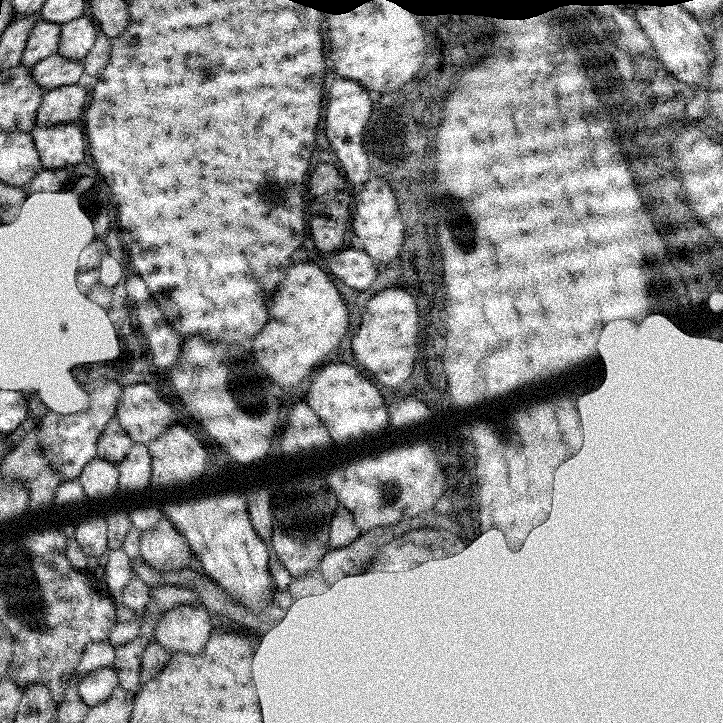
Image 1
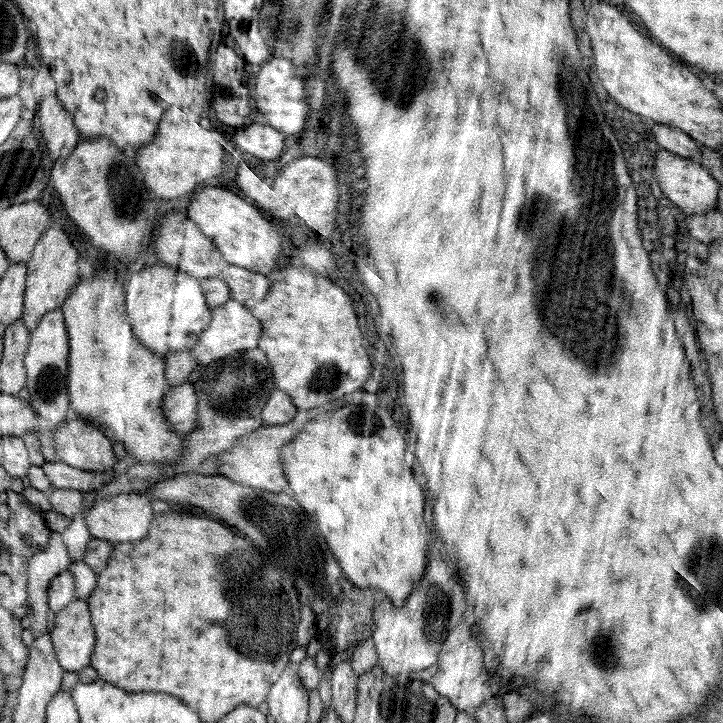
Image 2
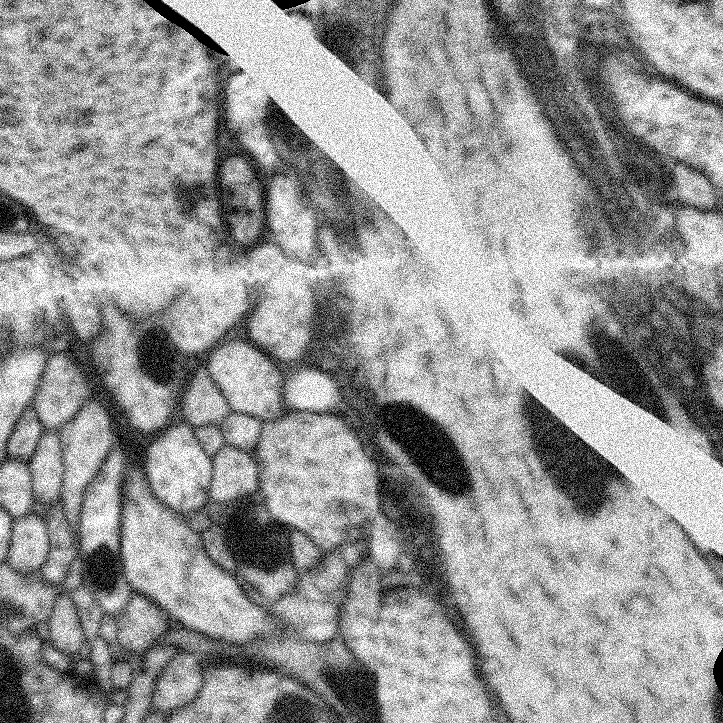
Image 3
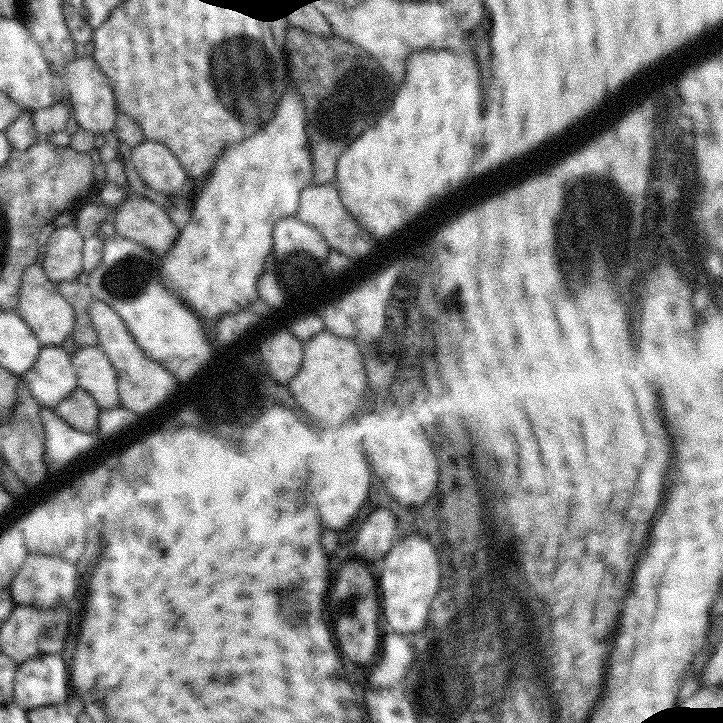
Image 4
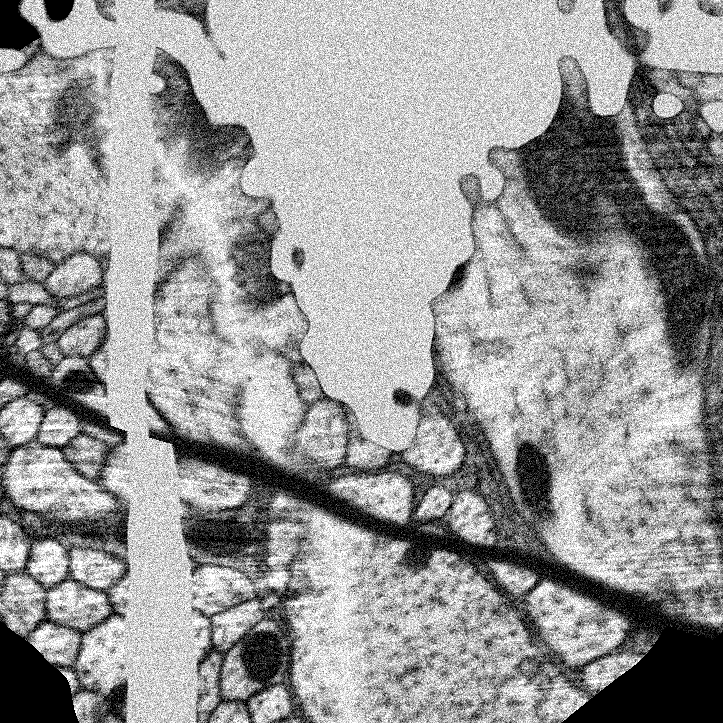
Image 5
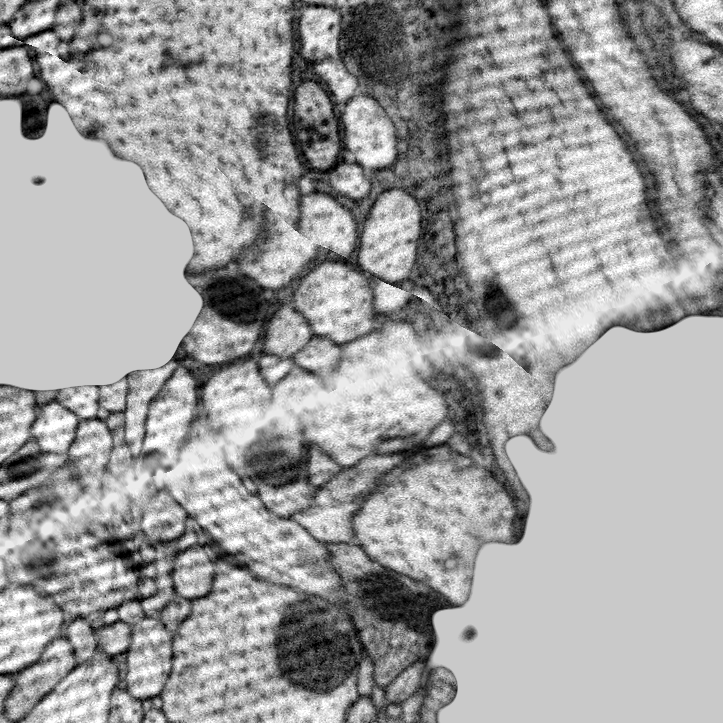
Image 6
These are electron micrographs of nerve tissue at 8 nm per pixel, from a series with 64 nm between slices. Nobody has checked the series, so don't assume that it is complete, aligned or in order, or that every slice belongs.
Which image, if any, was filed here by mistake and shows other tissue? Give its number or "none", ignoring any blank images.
none

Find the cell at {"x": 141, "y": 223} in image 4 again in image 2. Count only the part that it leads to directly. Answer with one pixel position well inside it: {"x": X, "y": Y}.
{"x": 78, "y": 446}

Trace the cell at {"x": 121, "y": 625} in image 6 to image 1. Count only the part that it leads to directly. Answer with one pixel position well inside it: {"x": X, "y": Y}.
{"x": 94, "y": 686}

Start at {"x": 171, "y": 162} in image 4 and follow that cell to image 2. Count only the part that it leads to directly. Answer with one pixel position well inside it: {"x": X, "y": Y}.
{"x": 116, "y": 519}

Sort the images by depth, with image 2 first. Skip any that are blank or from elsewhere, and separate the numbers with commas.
2, 5, 1, 3, 6, 4

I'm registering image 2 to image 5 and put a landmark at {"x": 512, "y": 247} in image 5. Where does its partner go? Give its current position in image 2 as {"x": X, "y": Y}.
{"x": 491, "y": 275}

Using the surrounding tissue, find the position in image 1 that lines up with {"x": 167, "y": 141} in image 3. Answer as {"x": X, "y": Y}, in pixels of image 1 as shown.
{"x": 274, "y": 128}

